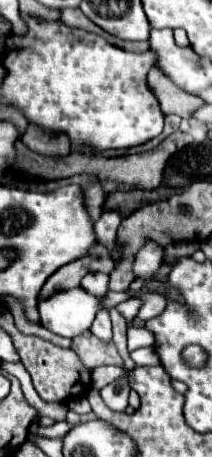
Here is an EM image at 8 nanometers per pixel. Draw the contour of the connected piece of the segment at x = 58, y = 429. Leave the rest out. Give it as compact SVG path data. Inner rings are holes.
M59 421L50 427L36 426L32 424L29 427L29 432L41 437L62 439L71 428L72 426L66 421Z

